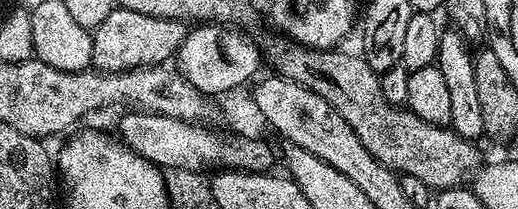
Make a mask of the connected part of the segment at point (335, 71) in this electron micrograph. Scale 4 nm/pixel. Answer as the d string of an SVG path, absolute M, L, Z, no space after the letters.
M283 38L273 39L268 44L267 50L265 46L265 58L266 61L267 58L271 61L273 68L271 70L281 78L287 78L305 88L312 89L313 92L317 92L318 96L323 96L329 104L335 106L335 110L341 114L345 123L353 128L353 132L357 134L361 144L380 164L400 175L408 174L421 180L435 192L448 190L454 186L467 186L479 173L481 161L479 162L479 150L475 147L478 145L472 139L463 138L446 126L429 124L425 120L421 120L421 116L417 116L412 110L389 104L385 100L385 94L381 92L380 75L369 68L369 64L358 53L346 54L343 48L311 50L308 46L301 46L294 40Z

